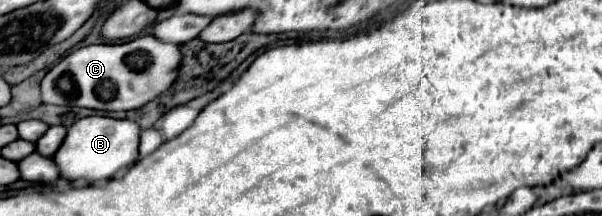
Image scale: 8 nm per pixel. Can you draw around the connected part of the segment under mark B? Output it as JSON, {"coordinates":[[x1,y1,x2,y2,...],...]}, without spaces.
{"coordinates":[[85,117,75,121,59,151,53,155,59,173,67,181,85,179,89,183,111,179,117,171,133,165,139,155,139,125,129,119,111,119,111,117]]}

